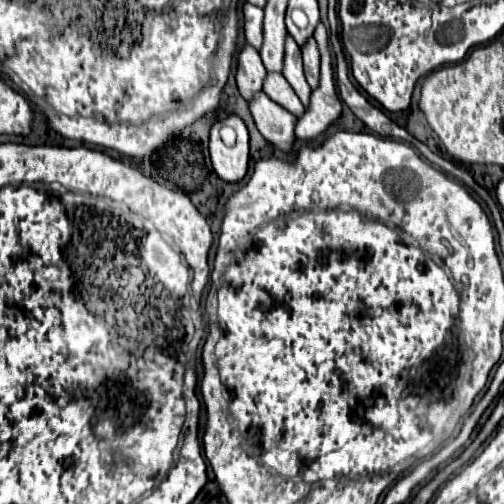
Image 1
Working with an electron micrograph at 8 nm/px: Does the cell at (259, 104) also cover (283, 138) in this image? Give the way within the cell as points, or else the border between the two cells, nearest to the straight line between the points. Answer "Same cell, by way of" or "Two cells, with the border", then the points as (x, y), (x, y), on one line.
Same cell, by way of (287, 130)

